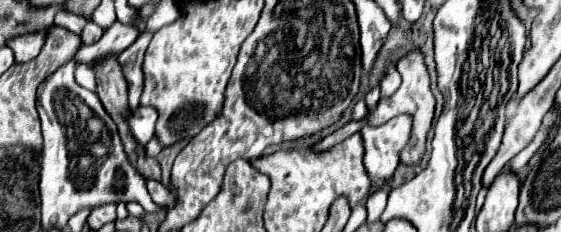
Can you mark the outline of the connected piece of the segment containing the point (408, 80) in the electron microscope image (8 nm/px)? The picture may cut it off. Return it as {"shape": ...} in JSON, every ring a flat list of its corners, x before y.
{"shape":[[421,48,411,50,397,64,397,70,399,70,399,74,403,78,403,84,399,86,399,90,391,98,379,100,376,109,369,116,368,124,377,127,399,114,411,114,413,116,413,132,411,132,409,146,405,146,405,150,401,154,401,162,411,166,411,164,417,164,423,158,423,154,425,154,427,132,429,132,429,128,433,124,433,116,435,116,435,96,431,92,431,82,429,82,429,72,427,72,427,64,425,64,425,54,421,52]]}

